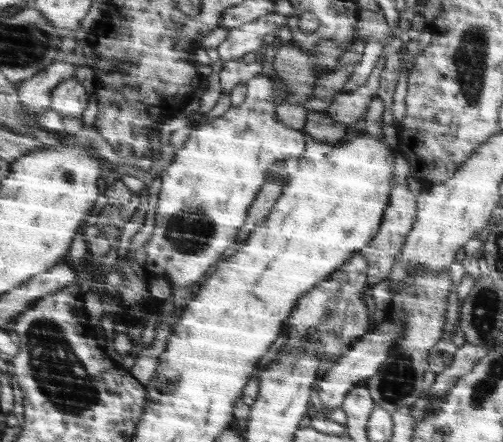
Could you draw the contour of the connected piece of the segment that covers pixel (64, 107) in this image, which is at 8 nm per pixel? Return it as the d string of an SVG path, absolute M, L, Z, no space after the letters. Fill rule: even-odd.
M72 76L53 88L50 109L64 118L82 118L88 98L86 88Z

